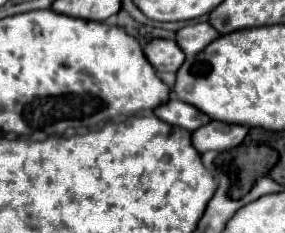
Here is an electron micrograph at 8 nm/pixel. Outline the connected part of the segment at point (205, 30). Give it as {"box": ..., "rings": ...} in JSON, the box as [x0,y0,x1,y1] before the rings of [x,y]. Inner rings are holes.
{"box":[176,22,220,56],"rings":[[[198,22],[198,24],[184,26],[182,30],[178,30],[176,32],[176,42],[180,44],[180,48],[188,56],[194,56],[194,54],[202,52],[204,46],[214,42],[218,36],[220,34],[216,32],[216,28],[212,28],[208,22]]]}

